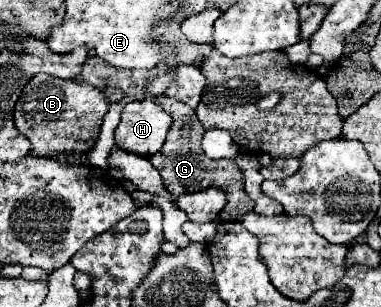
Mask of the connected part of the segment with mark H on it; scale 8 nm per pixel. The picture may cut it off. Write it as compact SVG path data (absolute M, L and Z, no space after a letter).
M153 99L127 103L115 129L115 145L123 151L151 157L163 147L171 123L171 115Z

